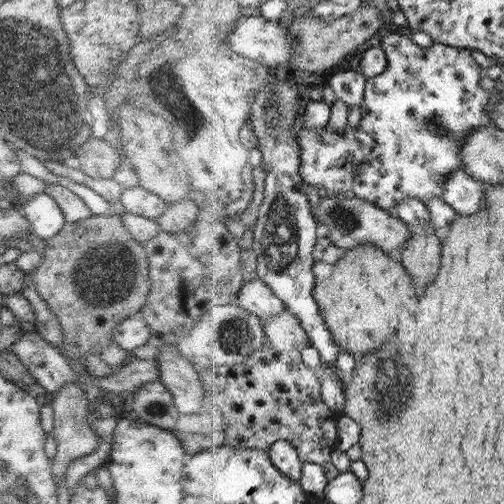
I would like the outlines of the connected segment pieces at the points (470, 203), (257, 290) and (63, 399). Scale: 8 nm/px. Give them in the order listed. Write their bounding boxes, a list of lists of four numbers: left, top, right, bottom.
[[442,169,486,214],[238,277,286,321],[50,383,101,486]]

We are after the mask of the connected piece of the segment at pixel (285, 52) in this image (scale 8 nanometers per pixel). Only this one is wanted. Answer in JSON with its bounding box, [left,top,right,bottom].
[230,14,294,66]

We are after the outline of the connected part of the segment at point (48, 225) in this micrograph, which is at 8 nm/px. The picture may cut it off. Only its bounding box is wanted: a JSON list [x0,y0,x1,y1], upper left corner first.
[20,194,66,239]

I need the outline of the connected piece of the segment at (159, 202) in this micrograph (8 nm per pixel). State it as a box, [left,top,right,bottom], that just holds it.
[120,185,168,220]

